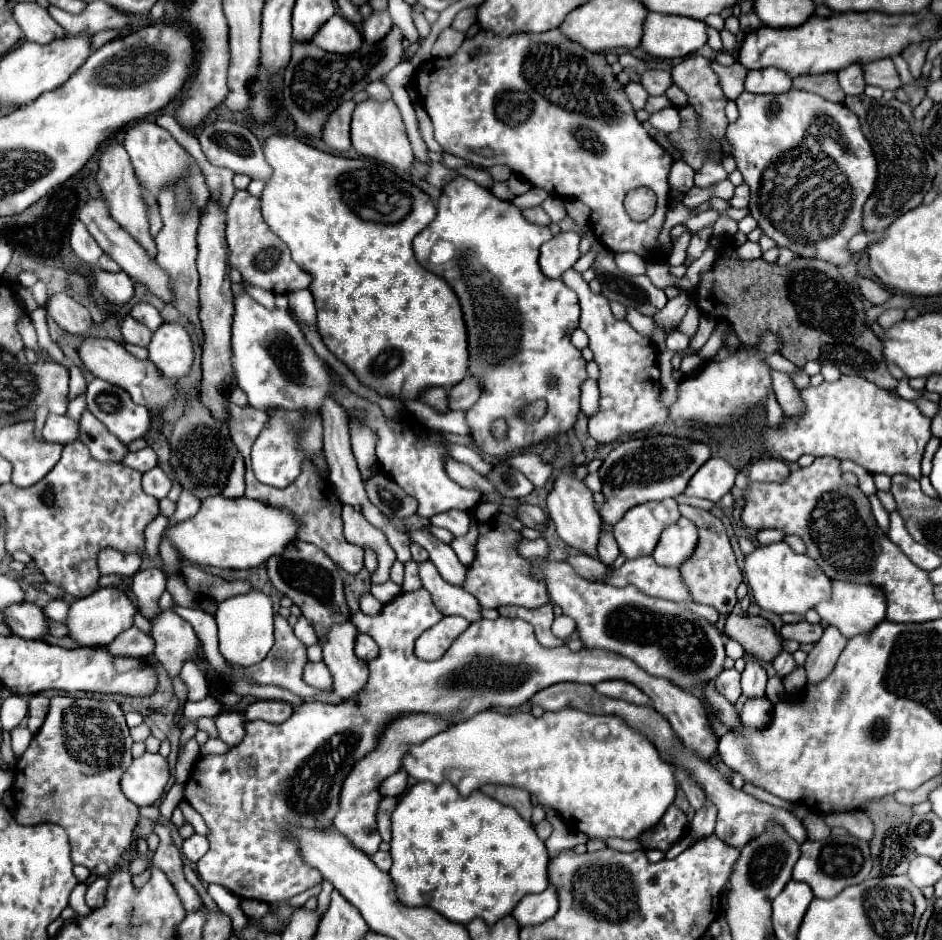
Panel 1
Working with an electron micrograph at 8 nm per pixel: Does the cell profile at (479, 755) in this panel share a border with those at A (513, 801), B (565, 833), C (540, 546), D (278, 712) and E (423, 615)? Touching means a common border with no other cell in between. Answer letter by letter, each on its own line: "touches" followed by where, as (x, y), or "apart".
A: touches (510, 785)
B: touches (568, 825)
C: apart
D: apart
E: touches (471, 716)

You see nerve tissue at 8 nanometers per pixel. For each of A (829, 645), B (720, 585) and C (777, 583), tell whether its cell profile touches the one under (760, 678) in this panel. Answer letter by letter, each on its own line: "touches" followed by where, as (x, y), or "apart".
A: apart
B: apart
C: apart

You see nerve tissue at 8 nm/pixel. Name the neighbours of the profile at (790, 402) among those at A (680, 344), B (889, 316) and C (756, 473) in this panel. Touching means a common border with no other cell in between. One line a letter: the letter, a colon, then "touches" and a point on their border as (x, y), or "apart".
A: apart
B: apart
C: apart

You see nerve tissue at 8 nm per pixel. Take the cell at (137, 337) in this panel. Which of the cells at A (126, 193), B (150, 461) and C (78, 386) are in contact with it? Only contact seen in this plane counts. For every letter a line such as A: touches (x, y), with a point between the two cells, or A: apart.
A: apart
B: apart
C: apart

